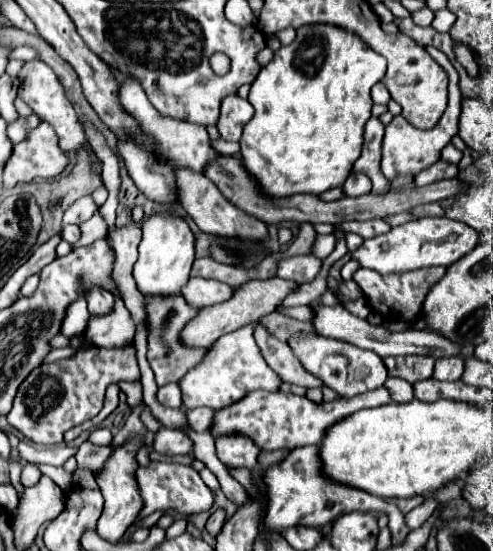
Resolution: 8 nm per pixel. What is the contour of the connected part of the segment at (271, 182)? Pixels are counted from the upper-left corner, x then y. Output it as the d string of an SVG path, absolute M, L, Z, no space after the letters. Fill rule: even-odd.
M306 25L306 27L300 27L298 33L296 33L296 39L294 43L278 49L274 53L274 59L262 67L260 75L256 77L256 81L252 83L252 89L250 89L250 95L248 95L248 101L252 103L254 107L254 117L250 119L250 123L246 123L244 127L244 133L242 133L242 139L240 139L240 155L242 155L242 165L246 167L246 171L250 171L252 179L258 183L258 189L270 197L270 199L282 199L282 197L292 197L292 195L298 195L298 193L314 193L314 195L320 195L332 187L340 187L346 177L350 175L352 171L352 165L354 161L360 157L360 149L362 149L362 135L364 135L364 125L366 121L370 119L370 111L372 111L372 99L370 99L370 89L372 85L376 85L386 73L386 59L382 55L378 55L376 51L372 51L370 47L366 47L366 43L362 43L356 35L344 31L344 29L338 29L338 27L332 27L332 25Z

